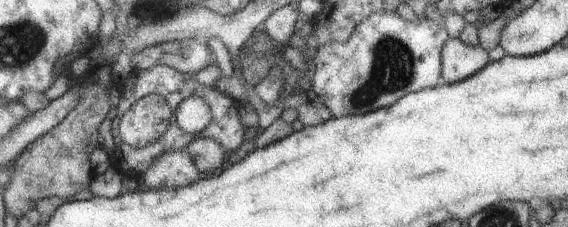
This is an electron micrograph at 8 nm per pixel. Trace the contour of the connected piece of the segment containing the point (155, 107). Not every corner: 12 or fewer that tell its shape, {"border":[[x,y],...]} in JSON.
{"border":[[148,95],[123,116],[133,147],[162,140],[173,114],[162,95]]}

